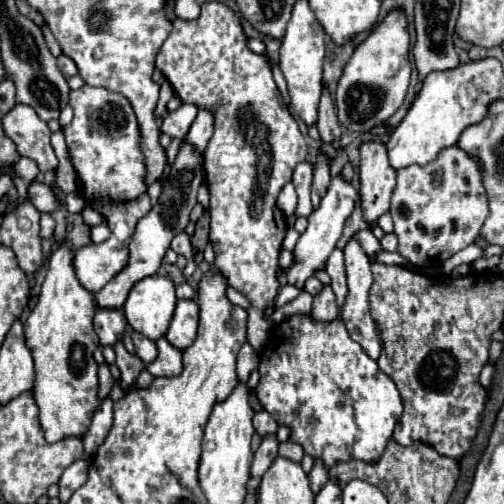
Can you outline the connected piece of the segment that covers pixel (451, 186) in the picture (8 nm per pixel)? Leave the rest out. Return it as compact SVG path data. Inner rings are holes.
M456 145L444 149L438 161L430 165L410 165L410 169L398 171L390 215L398 237L398 253L416 267L436 267L474 243L488 213L478 163Z

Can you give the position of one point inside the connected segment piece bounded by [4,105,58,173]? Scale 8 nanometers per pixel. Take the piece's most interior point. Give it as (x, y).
(32, 137)

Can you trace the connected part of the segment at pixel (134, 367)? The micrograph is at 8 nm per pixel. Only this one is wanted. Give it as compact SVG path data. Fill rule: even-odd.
M118 339L118 341L114 343L114 351L116 351L116 365L118 365L120 373L122 373L122 383L120 383L120 385L122 385L122 389L126 389L128 385L132 385L132 383L136 381L138 373L140 373L146 365L140 361L140 357L130 355L130 353L124 349L122 339Z

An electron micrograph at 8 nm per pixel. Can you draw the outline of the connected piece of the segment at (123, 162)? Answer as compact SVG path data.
M84 85L70 93L74 109L72 123L64 129L70 161L82 183L82 195L102 205L114 201L132 201L146 193L146 165L142 151L142 133L130 101L102 87Z

